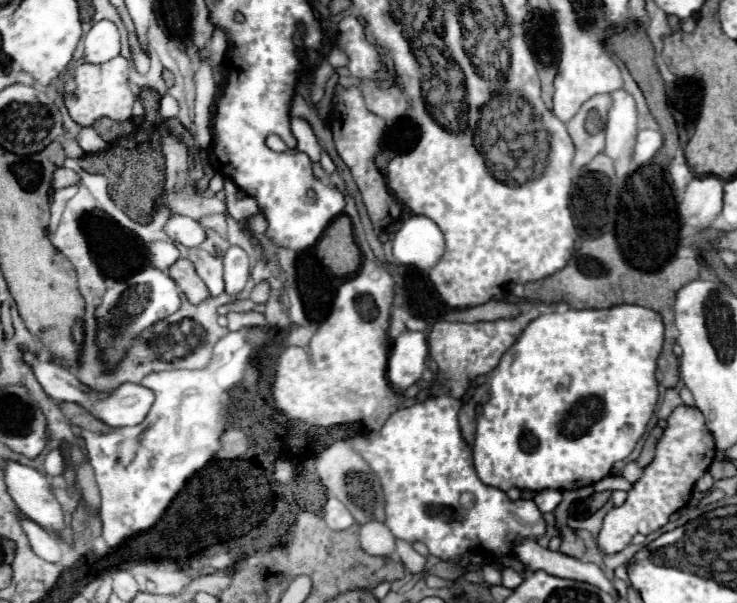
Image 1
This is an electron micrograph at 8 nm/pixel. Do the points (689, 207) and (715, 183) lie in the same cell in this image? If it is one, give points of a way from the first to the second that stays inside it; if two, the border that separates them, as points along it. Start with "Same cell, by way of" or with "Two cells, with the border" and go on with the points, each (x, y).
Same cell, by way of (703, 194)

